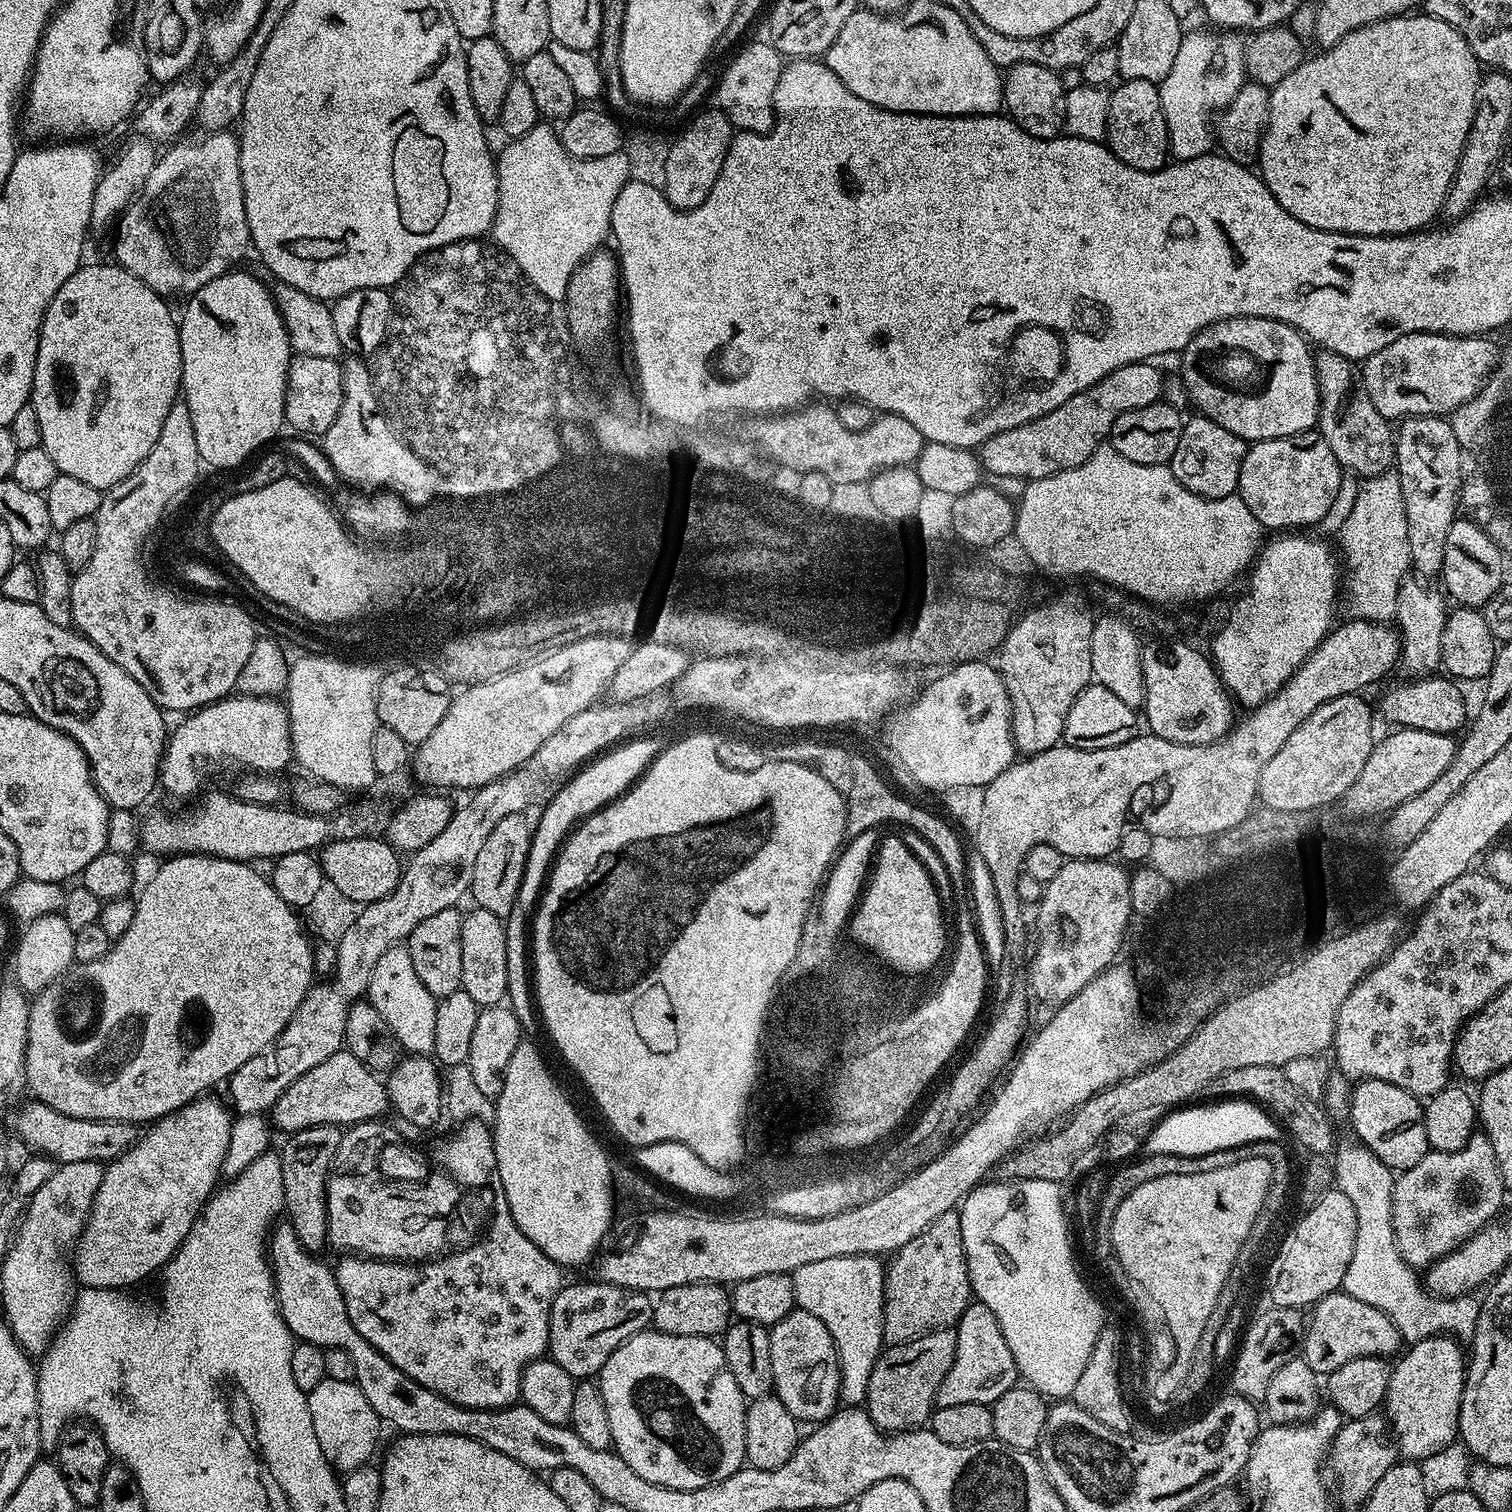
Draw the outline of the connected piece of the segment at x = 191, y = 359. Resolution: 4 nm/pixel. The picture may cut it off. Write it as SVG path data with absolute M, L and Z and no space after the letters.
M233 270L224 272L218 278L206 282L197 292L187 297L184 313L179 313L178 327L180 329L180 349L182 350L182 400L190 410L190 418L194 421L194 439L198 442L198 454L205 465L213 464L216 468L236 468L255 448L268 444L280 432L280 427L285 427L284 399L286 398L286 382L288 371L292 365L292 343L288 341L288 331L284 325L284 319L276 305L276 297L271 287L267 288L256 276L248 272Z

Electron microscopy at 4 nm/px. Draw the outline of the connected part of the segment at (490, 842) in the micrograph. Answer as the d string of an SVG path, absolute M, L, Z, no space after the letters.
M527 815L507 816L502 818L502 822L498 822L498 826L494 826L494 831L486 834L486 842L482 845L482 851L478 853L478 862L474 866L474 878L472 879L472 887L470 889L471 899L474 901L475 907L482 910L490 910L490 914L501 918L507 918L514 908L514 902L518 898L519 887L522 886L523 874L526 870L527 854L530 850L533 825L529 822Z

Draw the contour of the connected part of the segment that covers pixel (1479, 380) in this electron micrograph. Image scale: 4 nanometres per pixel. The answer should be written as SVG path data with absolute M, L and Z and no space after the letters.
M1440 332L1406 334L1363 361L1362 387L1389 422L1410 416L1447 417L1484 387L1498 363L1498 348L1479 336L1443 336Z

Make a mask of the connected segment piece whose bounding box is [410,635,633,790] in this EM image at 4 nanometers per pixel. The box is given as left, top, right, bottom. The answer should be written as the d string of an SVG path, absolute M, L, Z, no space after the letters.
M590 636L574 640L568 646L540 657L538 662L533 662L524 671L512 672L495 684L475 689L465 687L461 696L457 695L453 699L446 710L446 718L438 722L434 734L430 734L430 738L426 738L415 749L411 770L413 768L416 771L416 776L422 783L432 783L436 790L475 790L483 784L494 782L499 776L513 772L532 757L534 750L538 750L538 746L542 746L542 742L546 742L546 738L550 738L550 734L554 734L554 730L558 730L562 722L574 718L574 714L586 710L605 695L615 671L631 654L632 649L633 645L623 636Z

